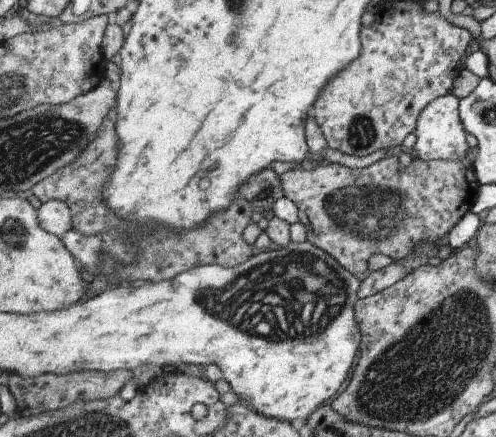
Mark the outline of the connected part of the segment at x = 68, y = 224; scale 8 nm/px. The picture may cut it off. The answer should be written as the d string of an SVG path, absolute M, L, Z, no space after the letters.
M58 200L41 203L36 210L36 217L41 229L60 237L72 228L72 216L69 207Z

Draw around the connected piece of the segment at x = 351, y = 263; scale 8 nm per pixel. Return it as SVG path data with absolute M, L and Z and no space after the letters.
M395 157L382 158L370 166L358 169L323 162L321 165L311 166L310 170L303 170L303 168L297 165L276 177L279 181L283 197L288 198L297 207L298 222L303 226L305 240L326 252L339 266L342 266L346 271L358 277L368 272L368 267L366 266L368 258L375 253L386 254L387 257L391 257L396 261L403 257L405 258L406 254L414 249L413 245L417 244L419 240L427 240L429 243L439 246L441 240L447 237L452 226L465 213L469 212L469 208L471 208L479 188L478 180L475 178L474 170L472 169L472 162L467 157L459 160L441 159L440 161L429 161L426 163L417 158L412 158L411 164L406 168L401 168Z

